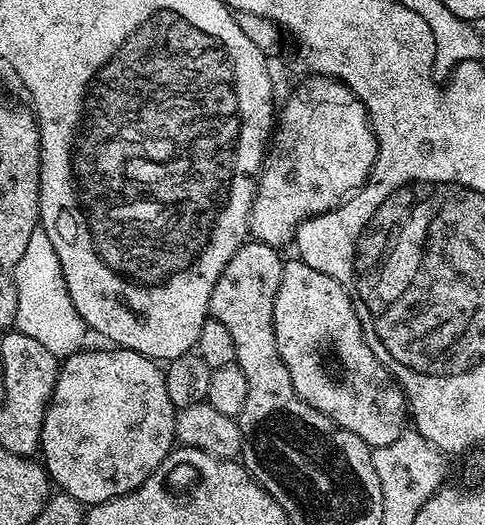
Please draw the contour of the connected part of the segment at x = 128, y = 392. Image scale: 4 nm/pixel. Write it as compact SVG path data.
M124 347L108 349L112 351L88 350L81 349L76 351L60 363L60 372L56 378L54 393L48 402L46 417L42 421L42 437L40 438L39 449L39 454L41 456L44 455L42 466L47 471L49 480L55 486L57 483L60 486L57 488L63 494L74 497L78 502L85 505L110 501L114 497L125 495L134 489L138 489L138 485L142 485L146 481L146 477L150 477L150 473L154 473L154 469L158 469L158 465L162 465L162 461L173 451L174 444L176 443L176 412L178 410L170 401L170 393L166 393L164 367L157 360L148 359L142 353L134 353L133 351L126 350Z

